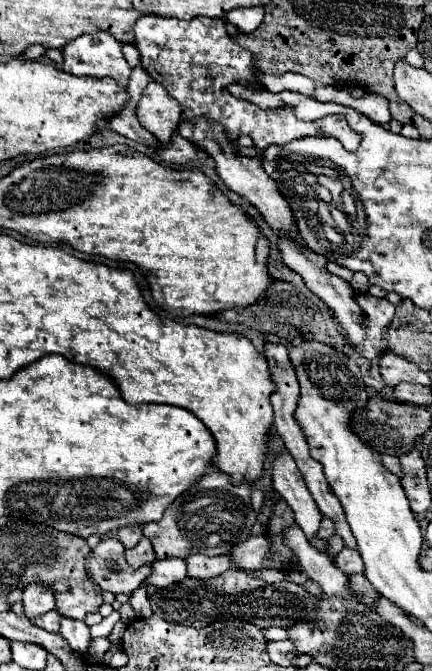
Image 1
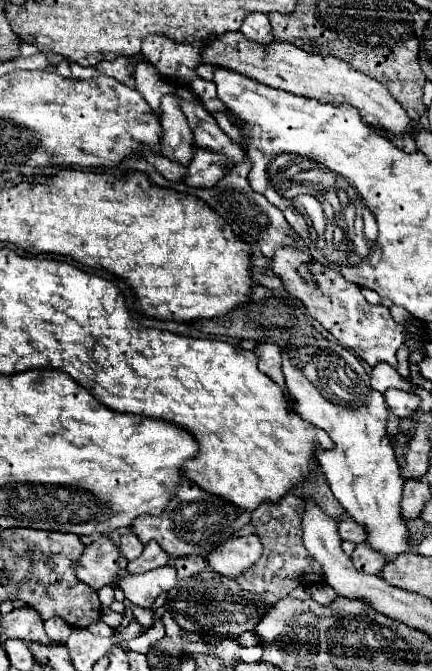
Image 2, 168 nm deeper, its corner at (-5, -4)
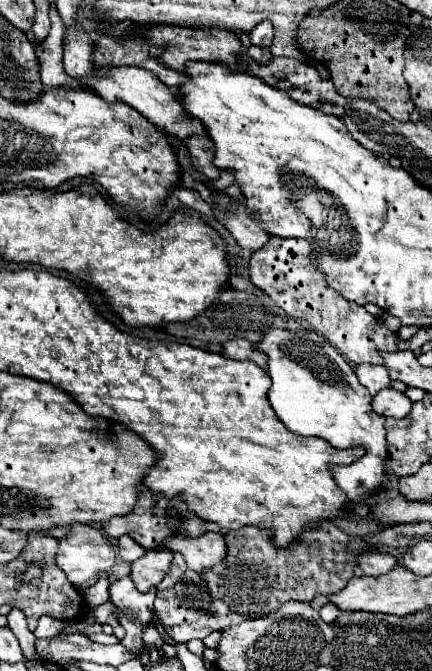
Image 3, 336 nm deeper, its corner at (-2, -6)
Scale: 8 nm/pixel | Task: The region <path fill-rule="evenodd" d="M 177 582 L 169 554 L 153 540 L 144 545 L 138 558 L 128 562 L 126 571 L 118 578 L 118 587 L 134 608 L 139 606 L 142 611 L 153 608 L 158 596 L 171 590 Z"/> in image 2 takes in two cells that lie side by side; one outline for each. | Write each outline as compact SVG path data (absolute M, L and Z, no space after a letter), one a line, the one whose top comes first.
M153 540L144 545L144 550L138 558L128 562L125 572L130 575L139 575L170 564L169 554L161 548L156 540Z
M172 564L162 566L144 574L130 575L123 572L118 578L118 587L135 609L153 608L154 601L162 592L169 591L177 584L176 570Z

